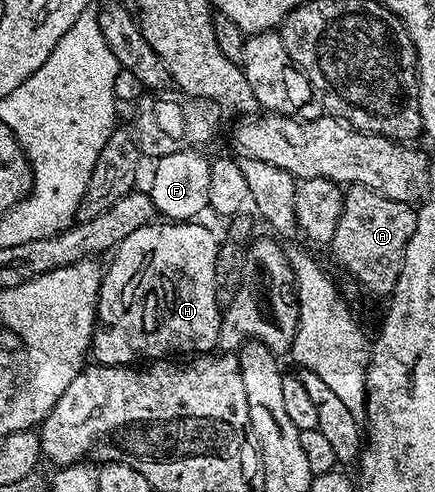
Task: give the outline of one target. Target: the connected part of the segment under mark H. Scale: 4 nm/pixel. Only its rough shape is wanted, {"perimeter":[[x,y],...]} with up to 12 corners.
{"perimeter":[[143,225],[103,270],[91,356],[217,348],[218,240]]}

